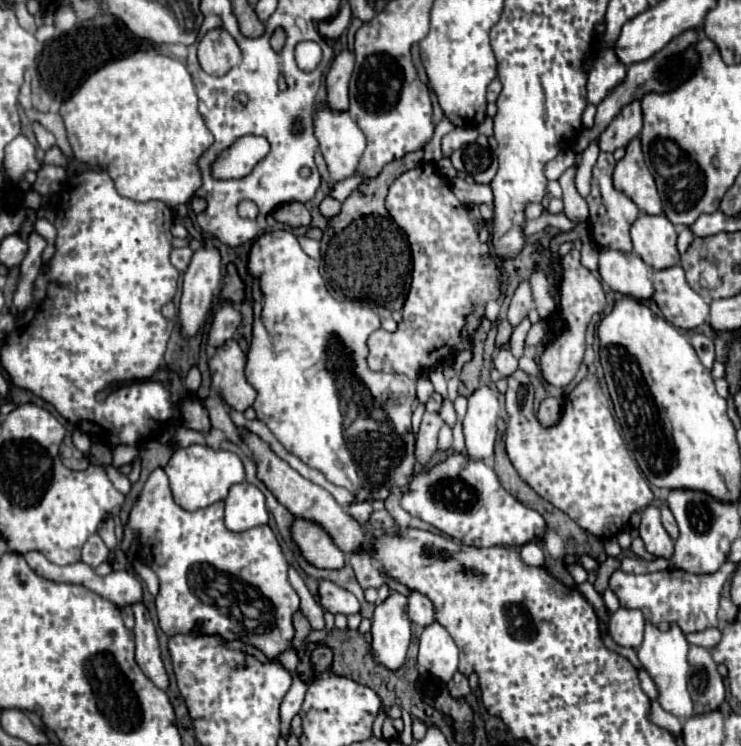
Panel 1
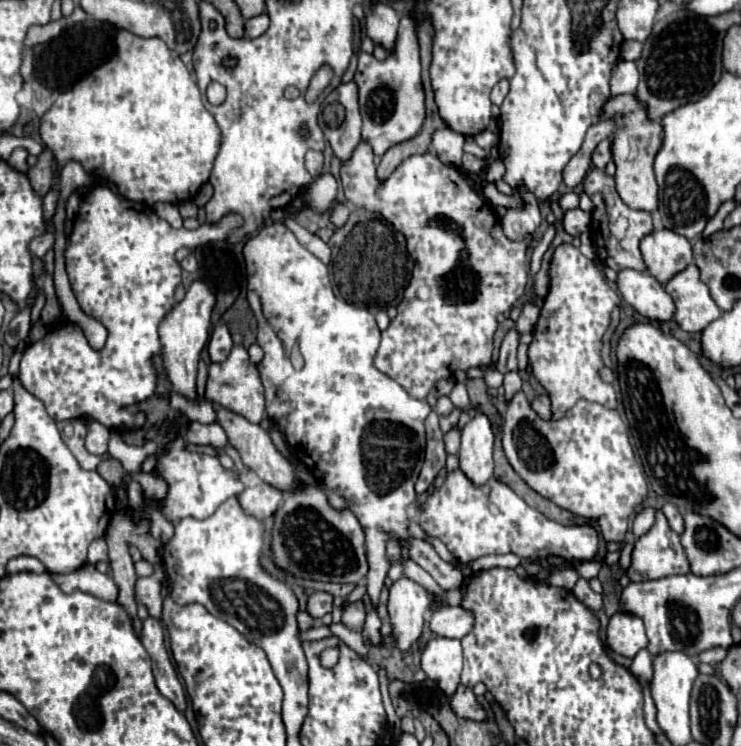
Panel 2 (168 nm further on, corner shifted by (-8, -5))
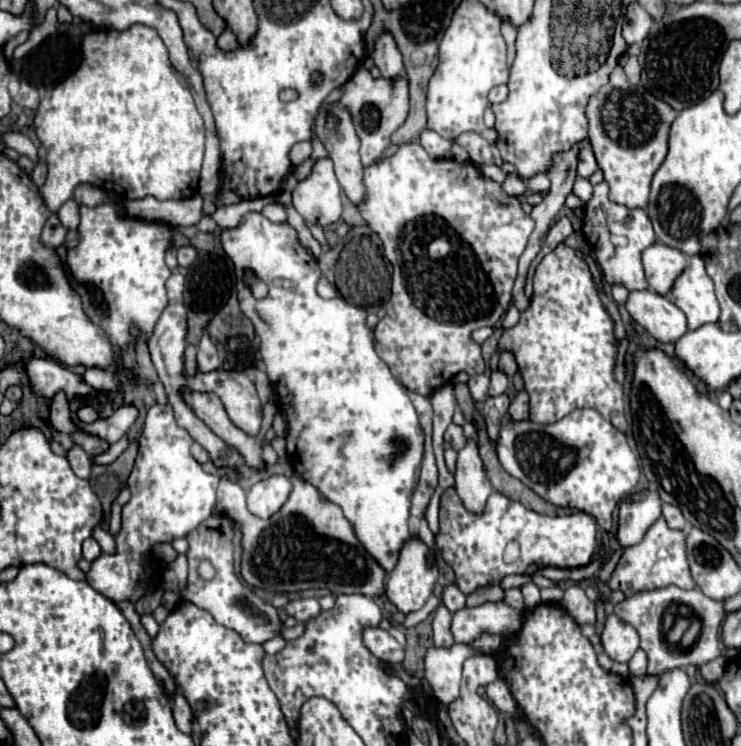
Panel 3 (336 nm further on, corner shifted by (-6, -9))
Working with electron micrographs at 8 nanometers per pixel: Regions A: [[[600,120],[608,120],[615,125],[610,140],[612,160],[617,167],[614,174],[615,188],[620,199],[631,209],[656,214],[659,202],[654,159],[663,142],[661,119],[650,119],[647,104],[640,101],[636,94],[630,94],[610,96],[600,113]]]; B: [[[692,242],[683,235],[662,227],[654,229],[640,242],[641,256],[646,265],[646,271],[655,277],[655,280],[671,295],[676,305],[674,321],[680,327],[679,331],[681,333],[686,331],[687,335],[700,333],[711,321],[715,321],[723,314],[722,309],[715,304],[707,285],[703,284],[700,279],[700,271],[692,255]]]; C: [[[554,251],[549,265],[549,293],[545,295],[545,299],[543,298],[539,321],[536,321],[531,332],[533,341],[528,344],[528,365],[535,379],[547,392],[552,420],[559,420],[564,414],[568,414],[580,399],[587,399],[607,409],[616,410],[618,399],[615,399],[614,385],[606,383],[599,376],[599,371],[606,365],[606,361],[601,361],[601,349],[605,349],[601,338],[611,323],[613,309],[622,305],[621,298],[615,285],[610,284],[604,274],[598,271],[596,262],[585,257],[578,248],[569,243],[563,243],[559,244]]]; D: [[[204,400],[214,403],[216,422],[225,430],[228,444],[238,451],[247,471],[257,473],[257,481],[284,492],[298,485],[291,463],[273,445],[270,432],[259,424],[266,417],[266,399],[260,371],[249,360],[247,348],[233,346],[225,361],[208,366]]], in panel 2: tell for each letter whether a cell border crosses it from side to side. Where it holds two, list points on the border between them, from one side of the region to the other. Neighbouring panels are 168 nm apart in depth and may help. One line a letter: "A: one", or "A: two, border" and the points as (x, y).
A: one
B: two, border (694, 262), (691, 262), (677, 272), (663, 285)
C: one
D: two, border (214, 404), (217, 403), (258, 424)

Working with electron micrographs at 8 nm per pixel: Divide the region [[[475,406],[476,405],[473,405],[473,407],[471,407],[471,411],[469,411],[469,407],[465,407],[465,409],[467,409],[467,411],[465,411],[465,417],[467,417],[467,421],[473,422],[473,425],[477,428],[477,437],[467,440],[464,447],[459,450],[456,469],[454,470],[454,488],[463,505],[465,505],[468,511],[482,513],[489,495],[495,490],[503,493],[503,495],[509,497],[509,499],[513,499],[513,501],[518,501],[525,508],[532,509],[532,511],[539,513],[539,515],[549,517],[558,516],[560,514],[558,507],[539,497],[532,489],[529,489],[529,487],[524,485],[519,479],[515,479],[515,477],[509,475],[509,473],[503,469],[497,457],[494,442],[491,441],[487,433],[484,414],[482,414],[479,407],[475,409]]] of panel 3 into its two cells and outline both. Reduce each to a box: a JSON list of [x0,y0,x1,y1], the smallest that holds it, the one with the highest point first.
[[465,406,560,516],[454,438,493,513]]

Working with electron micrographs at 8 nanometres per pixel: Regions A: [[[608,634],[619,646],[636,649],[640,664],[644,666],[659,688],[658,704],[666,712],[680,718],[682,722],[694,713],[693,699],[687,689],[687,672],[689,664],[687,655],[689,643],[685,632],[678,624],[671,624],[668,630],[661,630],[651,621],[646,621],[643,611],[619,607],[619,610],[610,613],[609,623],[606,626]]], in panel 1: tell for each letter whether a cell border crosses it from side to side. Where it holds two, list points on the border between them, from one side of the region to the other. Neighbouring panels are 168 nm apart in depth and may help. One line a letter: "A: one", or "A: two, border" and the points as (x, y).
A: two, border (645, 620), (642, 641), (637, 649)

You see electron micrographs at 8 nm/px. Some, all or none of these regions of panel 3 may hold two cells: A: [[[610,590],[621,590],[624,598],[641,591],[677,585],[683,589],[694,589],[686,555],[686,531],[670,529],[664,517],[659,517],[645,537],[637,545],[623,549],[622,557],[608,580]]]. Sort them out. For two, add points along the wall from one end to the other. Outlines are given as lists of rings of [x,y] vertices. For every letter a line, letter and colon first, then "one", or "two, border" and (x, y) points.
A: one

